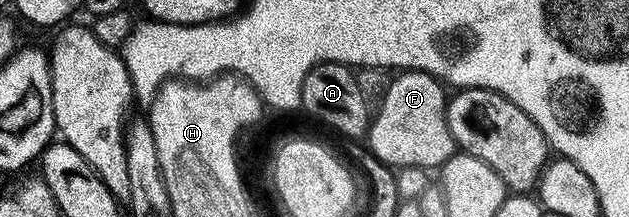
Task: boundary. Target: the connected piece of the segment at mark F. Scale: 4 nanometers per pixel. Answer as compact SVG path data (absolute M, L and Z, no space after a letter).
M403 71L391 77L391 86L378 102L379 110L374 110L369 132L365 138L366 144L378 161L383 161L389 167L423 168L428 171L438 170L450 157L454 157L457 146L449 131L447 122L448 94L443 94L444 86L436 78L427 73Z

